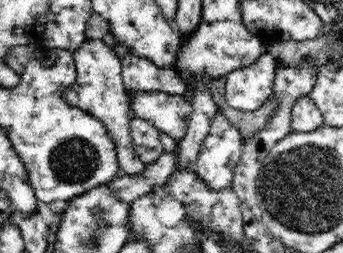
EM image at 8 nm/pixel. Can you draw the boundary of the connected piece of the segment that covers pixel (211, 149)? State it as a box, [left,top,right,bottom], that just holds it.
[197,111,242,190]

